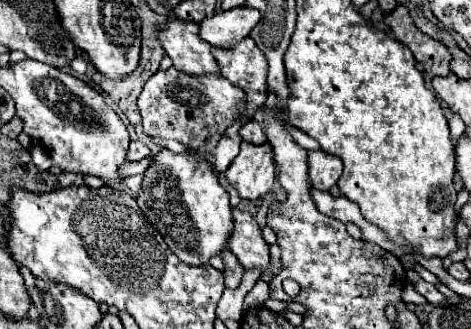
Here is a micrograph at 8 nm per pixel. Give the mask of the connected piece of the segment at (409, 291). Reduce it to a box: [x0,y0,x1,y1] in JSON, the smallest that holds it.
[403,286,427,306]

